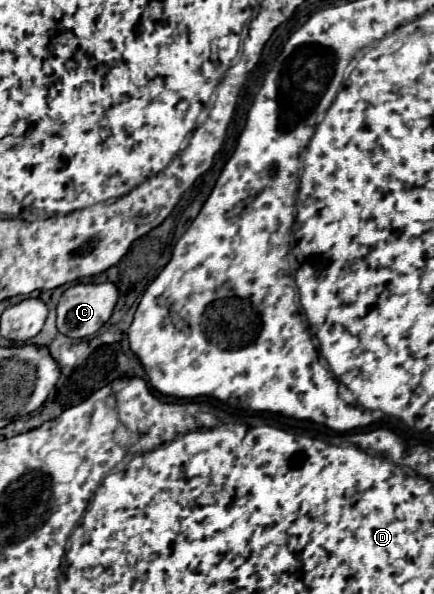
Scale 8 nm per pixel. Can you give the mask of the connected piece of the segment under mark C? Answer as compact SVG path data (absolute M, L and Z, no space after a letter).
M104 281L104 283L76 283L76 285L68 287L58 301L58 331L72 337L72 339L82 339L82 337L88 337L88 335L96 333L114 313L118 297L120 297L120 291L110 281Z

